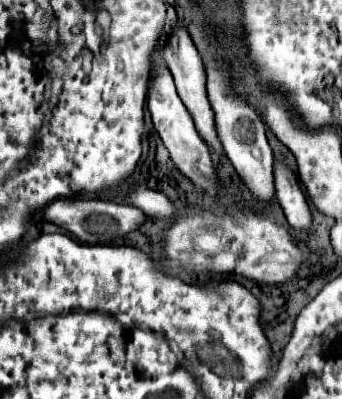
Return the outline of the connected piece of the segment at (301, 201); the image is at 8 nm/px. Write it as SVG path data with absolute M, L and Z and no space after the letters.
M275 163L275 189L277 201L283 207L289 225L295 231L307 231L311 227L311 211L307 205L307 197L303 195L295 175L281 163Z

